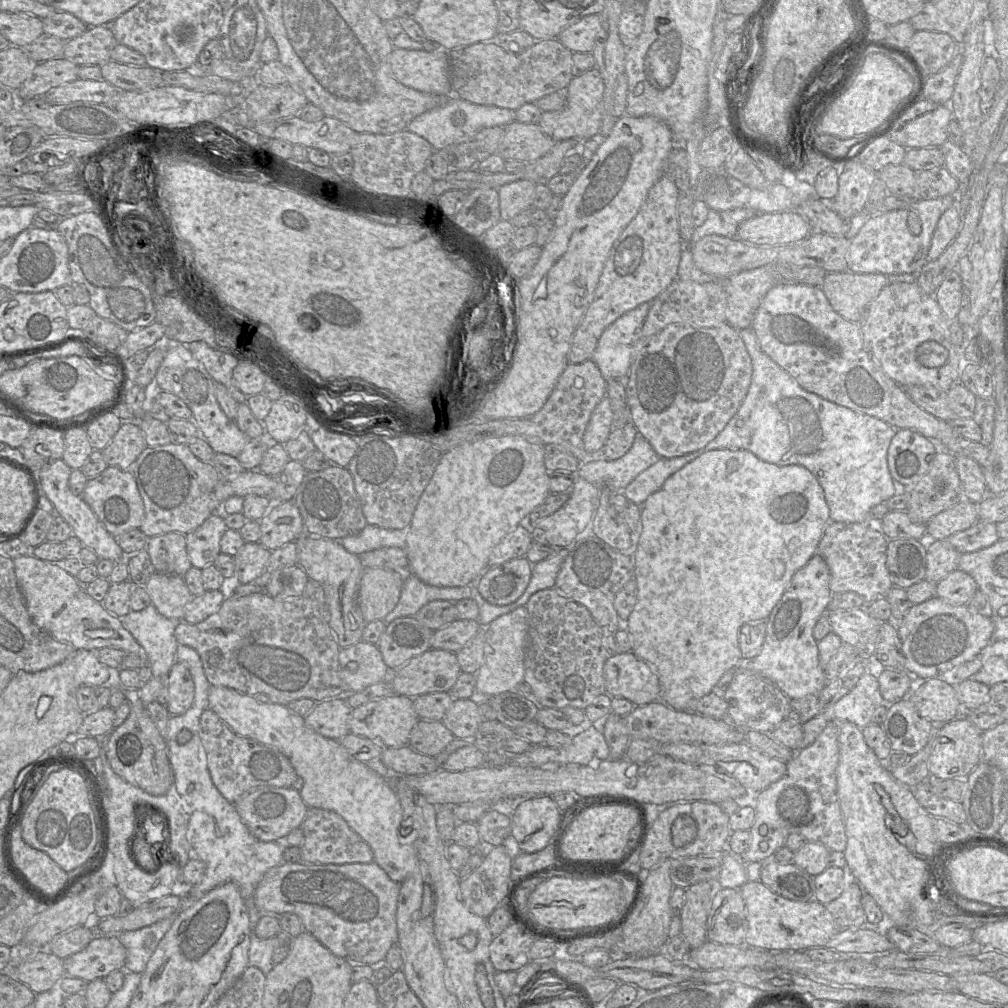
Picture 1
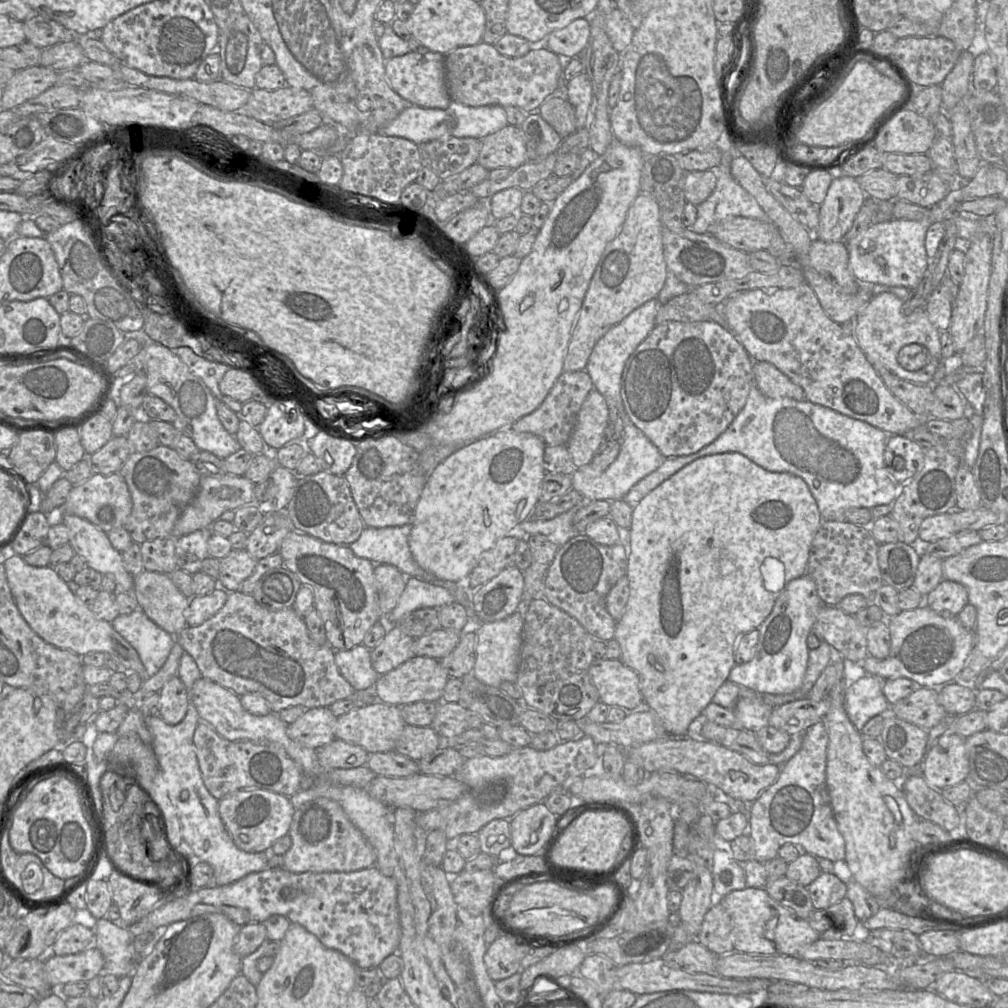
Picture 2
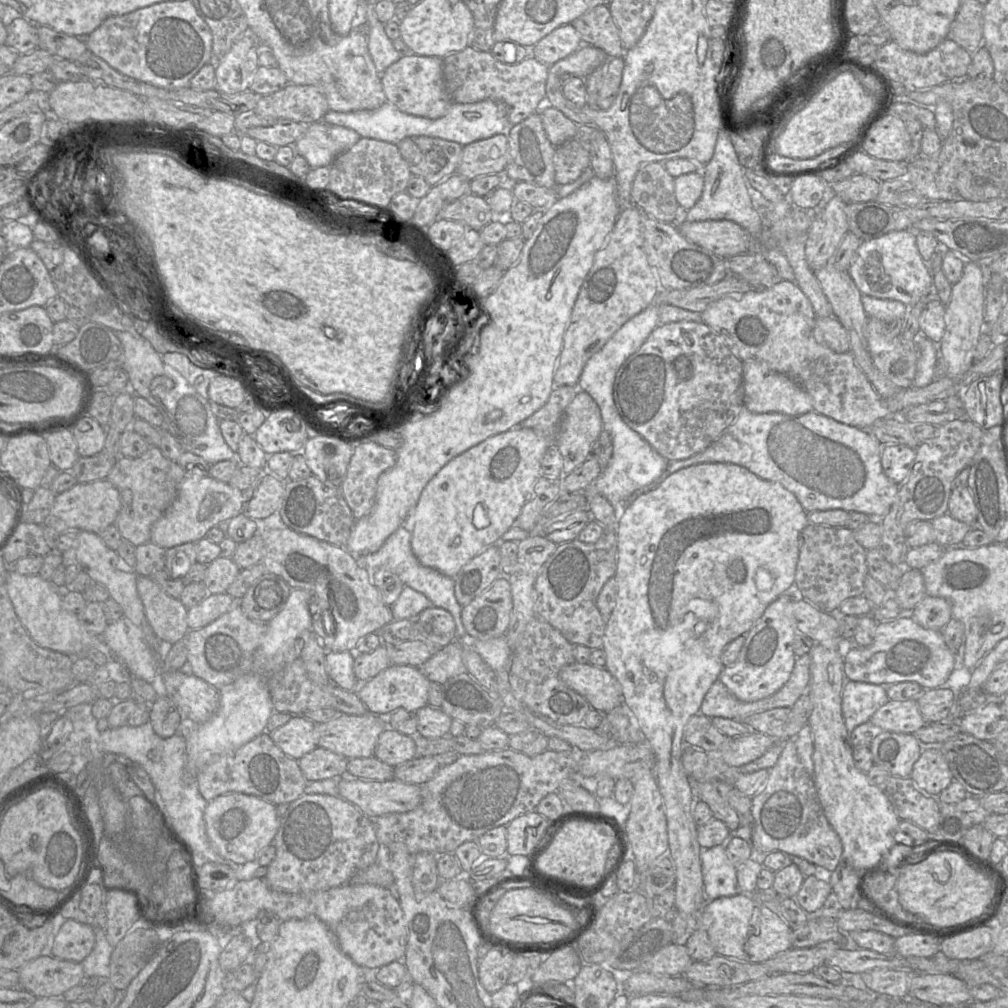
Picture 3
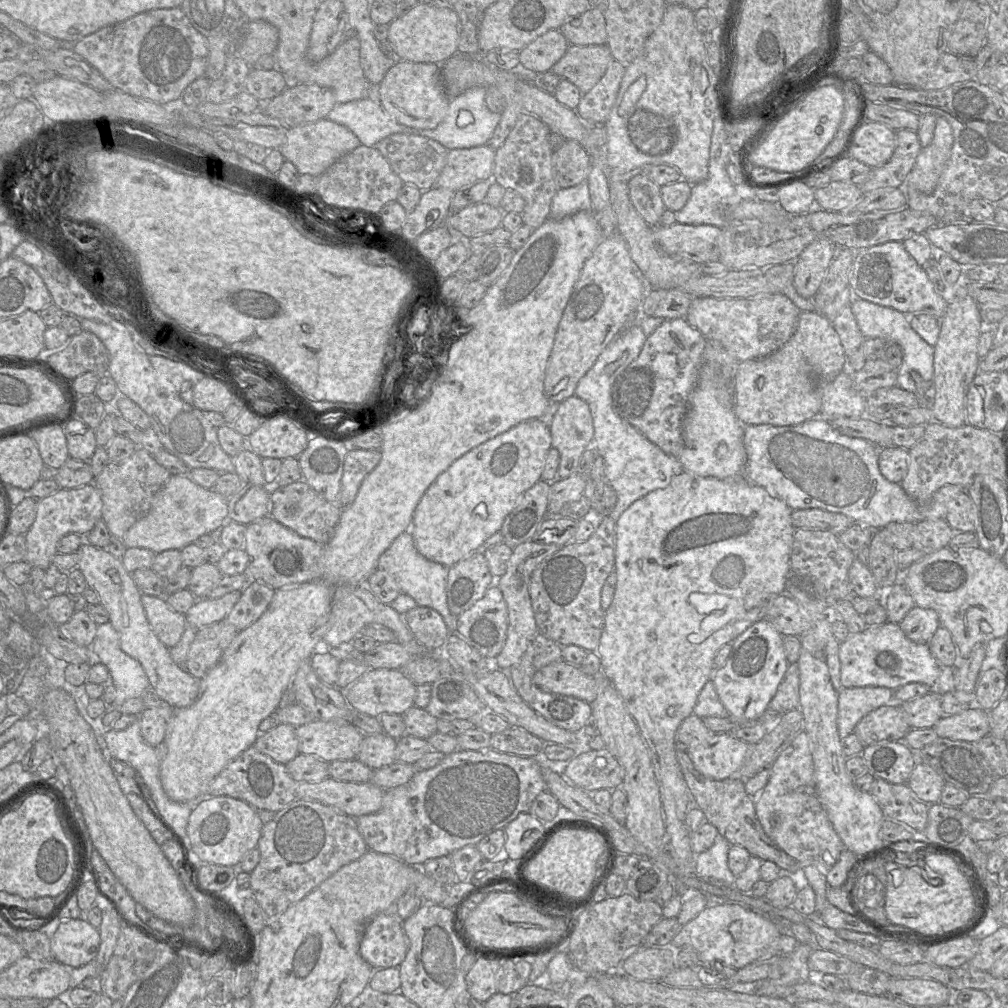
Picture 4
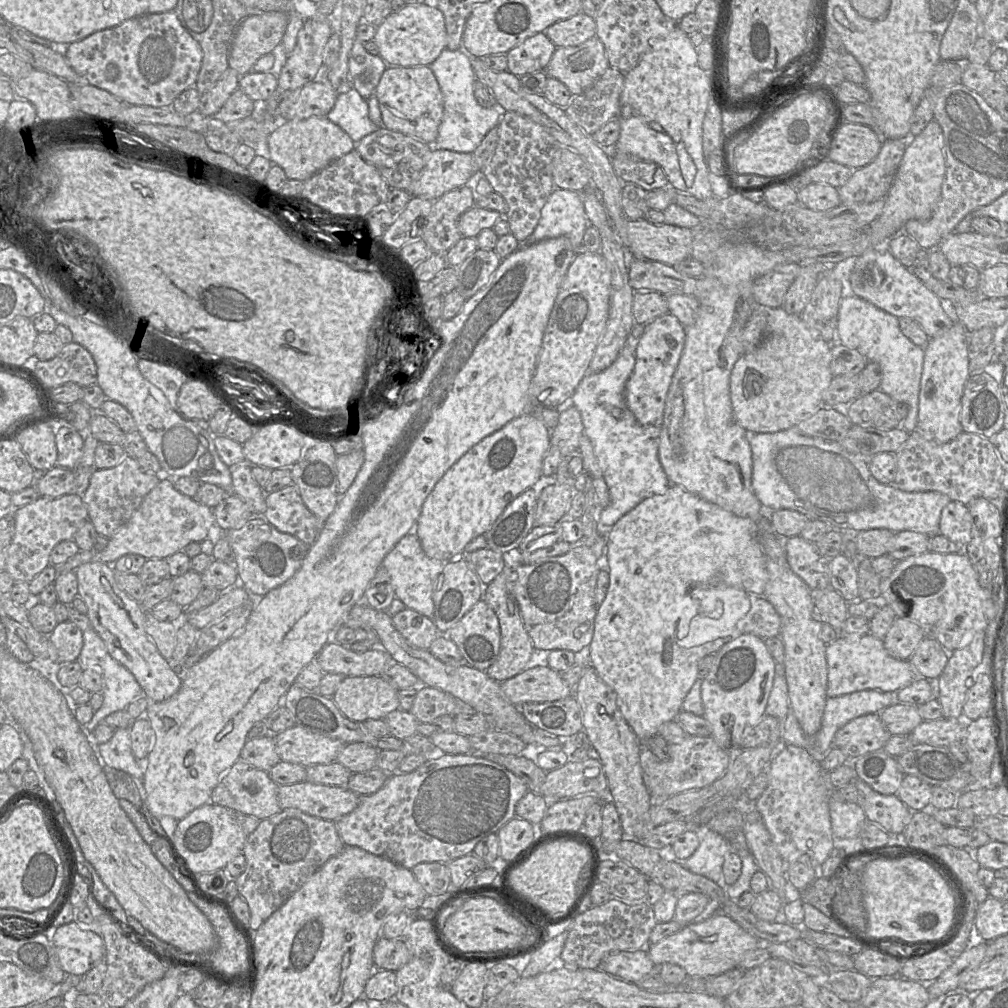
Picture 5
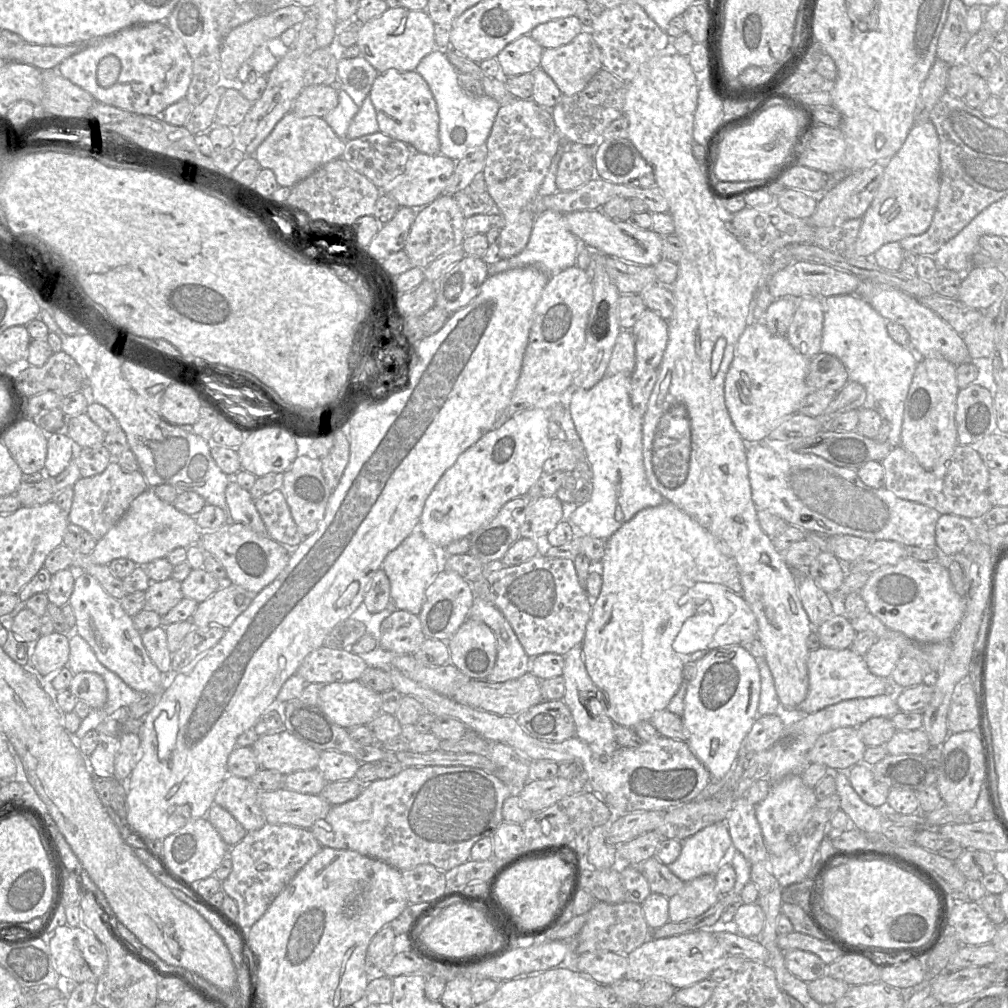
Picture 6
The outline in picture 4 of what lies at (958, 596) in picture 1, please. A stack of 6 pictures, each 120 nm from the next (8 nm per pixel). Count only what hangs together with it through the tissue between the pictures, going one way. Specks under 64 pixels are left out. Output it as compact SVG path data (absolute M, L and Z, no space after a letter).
M914 607L899 623L906 637L918 644L927 644L941 626L936 611Z

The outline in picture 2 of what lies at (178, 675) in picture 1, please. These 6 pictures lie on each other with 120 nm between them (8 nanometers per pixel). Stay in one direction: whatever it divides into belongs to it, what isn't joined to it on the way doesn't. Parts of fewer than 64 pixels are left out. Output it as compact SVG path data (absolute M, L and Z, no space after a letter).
M176 675L159 692L159 717L169 725L179 724L189 706L189 690Z

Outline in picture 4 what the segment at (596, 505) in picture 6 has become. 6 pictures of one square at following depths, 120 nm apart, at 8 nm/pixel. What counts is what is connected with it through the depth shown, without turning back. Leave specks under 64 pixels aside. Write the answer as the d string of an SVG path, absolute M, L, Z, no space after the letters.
M629 324L608 344L594 365L579 380L575 395L589 405L594 424L592 447L603 457L605 475L617 495L617 502L608 516L617 521L636 500L648 493L666 488L674 475L687 472L674 458L649 441L635 427L621 418L613 408L612 386L617 376L640 354L647 335L639 324Z

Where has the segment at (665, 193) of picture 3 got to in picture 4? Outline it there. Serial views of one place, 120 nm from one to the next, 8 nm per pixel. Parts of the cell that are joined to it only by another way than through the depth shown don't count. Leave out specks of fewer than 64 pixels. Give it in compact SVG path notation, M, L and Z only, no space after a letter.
M641 172L628 180L629 197L637 212L650 226L658 226L666 209L661 196L661 186Z

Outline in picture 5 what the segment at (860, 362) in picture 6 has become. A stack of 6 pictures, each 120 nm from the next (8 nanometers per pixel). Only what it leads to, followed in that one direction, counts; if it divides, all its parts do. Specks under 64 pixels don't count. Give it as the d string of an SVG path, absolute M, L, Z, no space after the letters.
M857 296L844 297L839 305L836 339L838 343L857 350L869 362L880 365L882 379L878 389L897 402L908 405L902 428L908 433L917 429L924 348L915 345L901 332L899 318Z

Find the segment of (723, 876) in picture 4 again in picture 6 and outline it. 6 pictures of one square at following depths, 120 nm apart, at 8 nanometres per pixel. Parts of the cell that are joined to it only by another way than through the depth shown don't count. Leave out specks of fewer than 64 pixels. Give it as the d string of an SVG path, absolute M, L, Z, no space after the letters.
M717 822L682 841L680 856L668 867L685 883L703 875L715 876L731 851L732 840L726 823Z

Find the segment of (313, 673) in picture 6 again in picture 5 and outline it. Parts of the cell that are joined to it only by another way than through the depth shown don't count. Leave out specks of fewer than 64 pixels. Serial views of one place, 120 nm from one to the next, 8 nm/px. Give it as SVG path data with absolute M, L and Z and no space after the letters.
M337 642L326 643L315 658L324 674L379 676L394 662L387 651L368 649L355 652Z

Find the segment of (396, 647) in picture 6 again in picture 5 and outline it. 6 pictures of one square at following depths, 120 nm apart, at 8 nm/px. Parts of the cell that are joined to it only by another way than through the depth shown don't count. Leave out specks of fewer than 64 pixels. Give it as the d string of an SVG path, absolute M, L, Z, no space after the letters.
M405 608L394 616L392 622L398 632L412 646L428 649L432 642L440 635L433 621L419 612Z

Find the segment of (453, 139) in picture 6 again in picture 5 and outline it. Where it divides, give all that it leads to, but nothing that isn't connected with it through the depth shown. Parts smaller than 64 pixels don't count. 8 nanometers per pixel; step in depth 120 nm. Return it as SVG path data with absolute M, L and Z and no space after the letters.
M445 48L429 67L438 81L444 102L443 118L432 146L454 152L473 153L486 134L498 125L503 112L498 106L483 107L476 101L473 93L476 76L471 66L471 56L463 49Z

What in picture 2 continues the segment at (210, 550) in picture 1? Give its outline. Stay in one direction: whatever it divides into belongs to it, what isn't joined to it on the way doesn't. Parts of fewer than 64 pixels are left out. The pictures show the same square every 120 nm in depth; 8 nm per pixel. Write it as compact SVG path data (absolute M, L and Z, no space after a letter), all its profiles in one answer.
M210 527L194 531L176 539L175 555L178 569L193 575L201 570L202 561L209 557Z

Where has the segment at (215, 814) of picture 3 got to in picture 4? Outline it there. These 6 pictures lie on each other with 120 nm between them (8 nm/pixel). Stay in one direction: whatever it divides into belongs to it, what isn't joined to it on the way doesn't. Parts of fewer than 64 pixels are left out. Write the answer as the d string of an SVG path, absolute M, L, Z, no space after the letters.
M202 796L194 803L187 826L187 849L193 862L237 867L245 855L257 848L263 828L258 810L248 803L227 796Z

